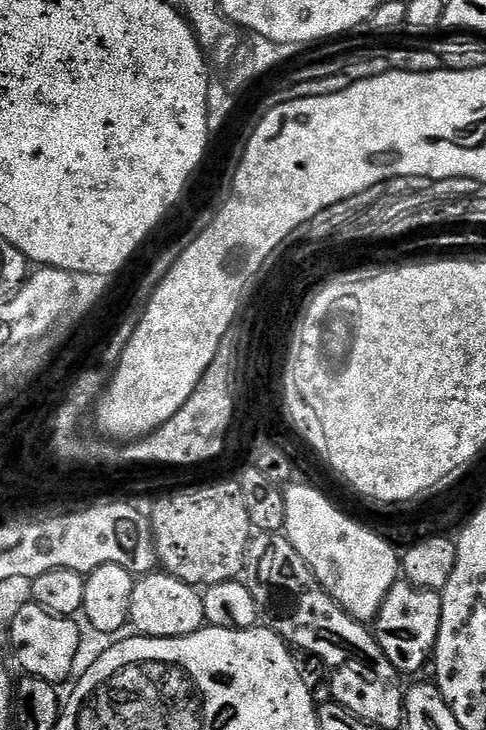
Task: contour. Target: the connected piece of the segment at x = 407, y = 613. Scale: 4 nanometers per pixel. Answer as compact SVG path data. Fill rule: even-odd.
M397 579L394 586L390 586L390 594L382 602L374 621L374 635L382 654L390 658L390 662L396 667L396 671L401 674L407 672L420 672L424 668L424 663L433 659L436 643L438 642L438 630L442 626L442 598L440 592L432 592L428 588L419 588L408 583L407 580Z

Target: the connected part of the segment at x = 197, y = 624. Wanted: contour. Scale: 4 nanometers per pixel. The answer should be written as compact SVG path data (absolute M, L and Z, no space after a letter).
M153 570L136 580L134 594L130 594L131 627L141 636L154 638L178 638L194 634L205 627L202 595L193 585L174 578L163 570Z

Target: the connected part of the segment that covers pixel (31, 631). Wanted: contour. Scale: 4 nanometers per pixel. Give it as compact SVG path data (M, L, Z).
M29 602L6 625L8 640L12 643L11 659L23 675L42 678L57 686L72 672L76 664L76 655L80 652L80 628L71 616L56 616L42 606Z

